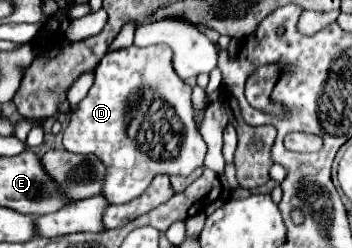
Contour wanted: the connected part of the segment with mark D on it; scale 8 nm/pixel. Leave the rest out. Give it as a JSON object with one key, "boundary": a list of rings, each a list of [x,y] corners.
{"boundary":[[[152,45],[152,47],[128,47],[128,49],[120,49],[120,51],[114,51],[114,53],[108,53],[104,55],[104,59],[100,61],[98,69],[96,69],[96,81],[92,85],[92,89],[88,91],[88,95],[78,103],[76,111],[72,111],[70,115],[70,123],[68,127],[64,129],[64,149],[70,151],[70,153],[78,153],[78,155],[96,155],[104,165],[106,165],[106,179],[104,179],[104,185],[102,185],[102,191],[100,195],[110,203],[124,203],[124,201],[130,201],[132,197],[138,197],[140,193],[144,193],[144,189],[148,187],[148,181],[152,181],[152,177],[156,177],[158,173],[162,175],[190,175],[194,169],[202,167],[204,165],[204,155],[206,155],[206,143],[202,139],[202,135],[198,133],[196,125],[194,125],[194,107],[192,107],[192,87],[186,85],[184,81],[180,81],[176,77],[176,73],[172,73],[172,51],[166,47],[166,45]]]}

